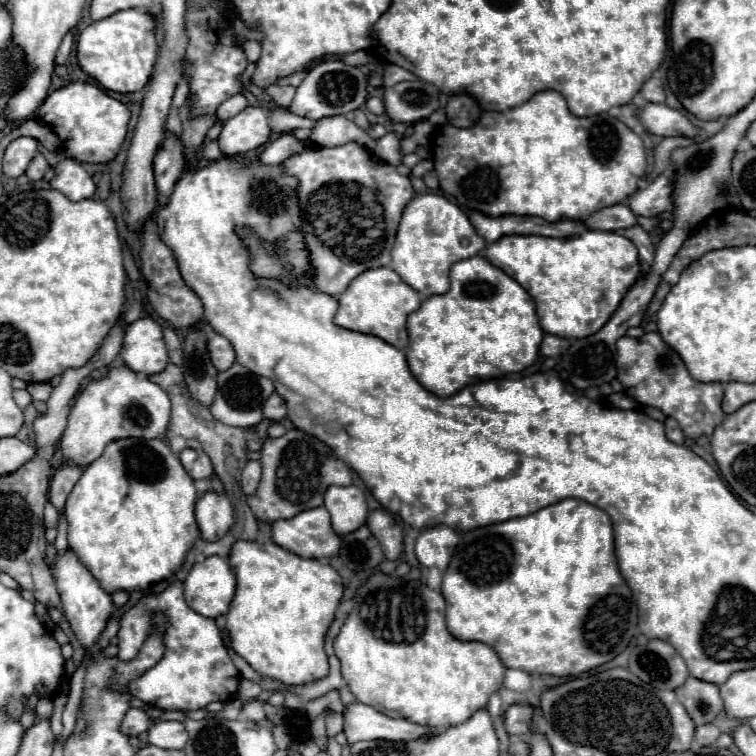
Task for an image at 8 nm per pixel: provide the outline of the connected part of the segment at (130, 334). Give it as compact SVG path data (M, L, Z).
M138 318L136 322L128 324L120 358L134 372L140 372L146 376L162 372L168 364L162 326L152 318Z

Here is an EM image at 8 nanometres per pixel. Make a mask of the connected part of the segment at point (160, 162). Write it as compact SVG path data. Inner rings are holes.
M166 138L154 156L154 182L156 182L156 202L164 206L174 190L174 184L184 172L184 148L180 138Z

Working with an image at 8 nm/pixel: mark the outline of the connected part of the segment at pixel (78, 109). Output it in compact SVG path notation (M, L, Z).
M72 82L42 102L38 108L38 120L44 120L44 124L58 134L72 158L82 162L108 162L118 154L124 142L130 110L94 84Z

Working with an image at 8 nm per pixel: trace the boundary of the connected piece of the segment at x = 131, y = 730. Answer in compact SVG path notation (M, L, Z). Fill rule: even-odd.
M130 708L120 724L120 732L126 736L140 736L142 732L146 732L150 728L150 718L144 710L140 708Z

